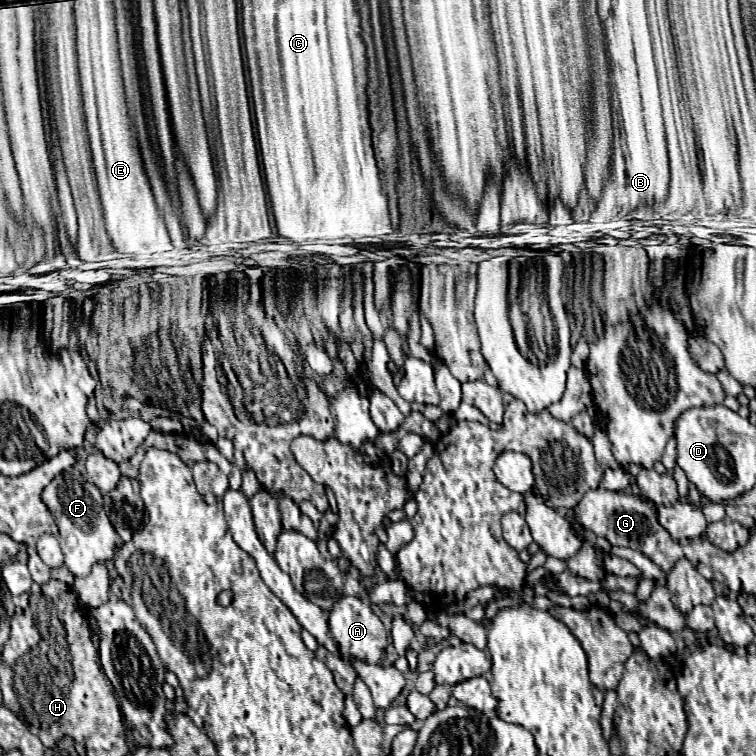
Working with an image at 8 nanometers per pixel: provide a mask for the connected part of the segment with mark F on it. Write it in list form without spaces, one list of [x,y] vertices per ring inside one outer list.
[[[64,471],[52,479],[52,483],[44,489],[42,501],[54,515],[54,521],[60,529],[60,547],[64,553],[64,565],[76,575],[86,577],[90,567],[96,561],[108,561],[114,557],[116,549],[116,531],[104,513],[102,495],[96,485],[86,481],[80,473]]]

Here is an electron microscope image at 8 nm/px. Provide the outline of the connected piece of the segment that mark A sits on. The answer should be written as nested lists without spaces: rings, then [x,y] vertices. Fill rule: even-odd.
[[[342,597],[336,601],[336,605],[330,611],[330,633],[336,639],[340,653],[350,655],[354,659],[362,659],[368,663],[380,663],[384,649],[388,647],[388,633],[378,619],[378,615],[372,611],[370,603],[358,599],[358,597]]]

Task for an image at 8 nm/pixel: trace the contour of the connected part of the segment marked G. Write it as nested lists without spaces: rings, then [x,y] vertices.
[[[598,487],[594,491],[588,491],[584,499],[578,503],[576,519],[582,523],[584,529],[590,529],[596,535],[606,537],[610,545],[630,547],[634,551],[644,553],[664,573],[670,573],[672,565],[676,565],[676,561],[684,555],[684,545],[680,545],[680,541],[672,541],[672,535],[658,523],[656,505],[648,501],[646,497],[632,495],[626,491],[608,491],[604,487]]]

